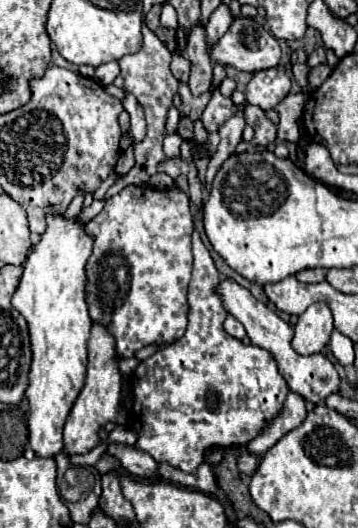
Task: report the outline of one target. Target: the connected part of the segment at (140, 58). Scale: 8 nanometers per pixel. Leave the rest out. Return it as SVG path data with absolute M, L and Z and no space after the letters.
M142 24L142 36L144 36L144 42L142 42L142 48L134 54L128 54L128 56L122 56L118 60L120 64L120 74L124 76L124 88L136 96L138 104L144 108L144 114L146 114L146 136L144 140L136 146L136 166L142 166L142 162L146 164L160 164L166 154L164 154L164 148L162 148L162 132L164 132L164 120L166 120L166 112L168 108L172 106L172 96L176 94L176 88L178 88L178 80L170 74L170 50L160 42L160 38L146 26Z

